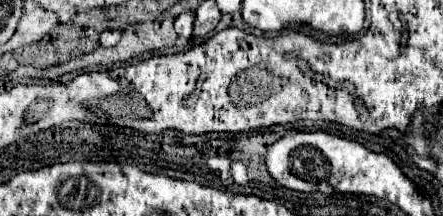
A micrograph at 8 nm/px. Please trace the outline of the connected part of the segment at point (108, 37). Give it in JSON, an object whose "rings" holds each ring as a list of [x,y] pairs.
{"rings":[[[107,30],[107,32],[103,32],[101,38],[99,38],[99,42],[101,42],[103,48],[115,46],[119,40],[121,40],[121,32],[119,32],[119,30]]]}

